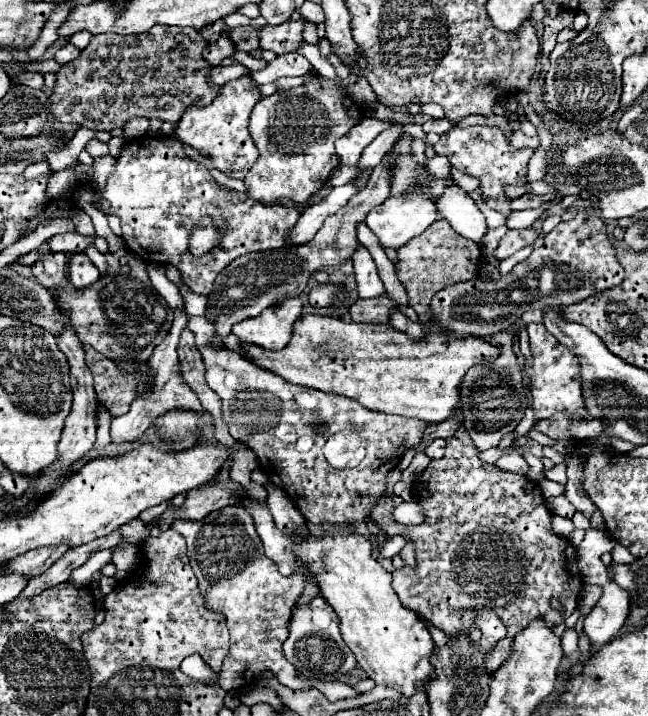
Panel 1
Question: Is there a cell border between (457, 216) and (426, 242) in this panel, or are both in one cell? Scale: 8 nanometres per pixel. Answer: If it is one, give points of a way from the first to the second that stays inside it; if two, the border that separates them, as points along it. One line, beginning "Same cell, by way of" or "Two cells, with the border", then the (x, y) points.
Two cells, with the border (439, 219), (446, 219), (459, 235), (479, 244)

